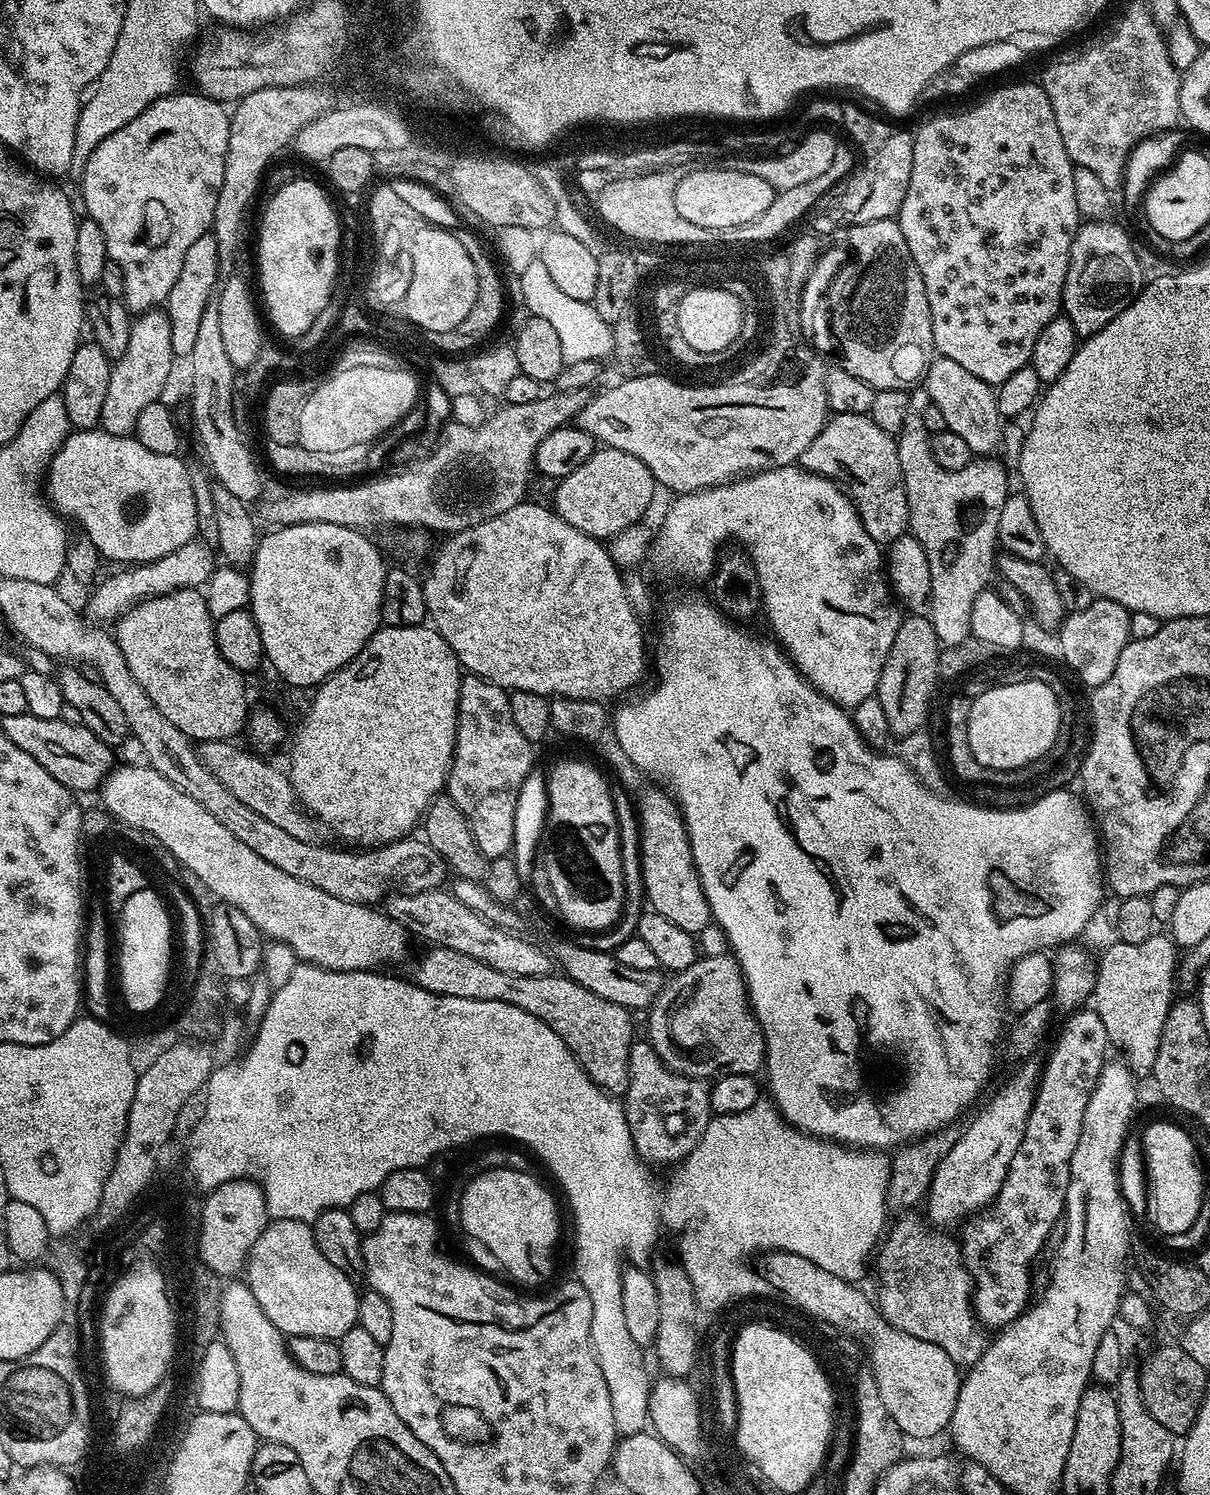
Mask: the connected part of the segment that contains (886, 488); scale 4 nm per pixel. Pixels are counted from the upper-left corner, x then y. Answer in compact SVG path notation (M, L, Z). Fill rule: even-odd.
M841 412L829 415L824 429L806 446L798 464L807 472L823 473L828 470L824 468L836 468L835 479L846 485L848 498L856 507L862 526L866 526L866 534L870 534L876 544L890 545L909 531L906 486L896 442L893 433L882 430L871 415Z

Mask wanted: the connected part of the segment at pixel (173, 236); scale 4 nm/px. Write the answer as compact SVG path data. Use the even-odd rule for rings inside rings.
M177 91L155 100L138 114L138 118L134 118L134 122L126 122L122 130L114 130L114 134L98 142L96 149L83 161L80 192L88 211L85 213L102 226L109 261L122 270L122 299L129 313L159 309L167 301L170 290L174 290L174 282L178 282L186 250L190 250L198 238L209 235L226 165L230 116L224 110L223 103L201 95L199 91Z

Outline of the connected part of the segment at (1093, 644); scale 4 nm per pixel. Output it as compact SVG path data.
M1093 598L1086 610L1069 612L1058 629L1060 639L1064 642L1064 652L1068 658L1068 666L1075 679L1080 679L1088 687L1095 690L1114 674L1114 666L1118 666L1118 658L1130 639L1130 613L1118 602L1103 598Z

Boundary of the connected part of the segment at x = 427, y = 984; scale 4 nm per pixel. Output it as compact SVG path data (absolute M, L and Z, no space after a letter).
M432 946L427 949L429 952L416 964L416 969L410 973L411 979L419 988L430 990L439 996L450 998L470 998L482 1002L506 1002L510 1006L518 1006L526 1010L526 1014L534 1014L574 1054L574 1058L584 1068L584 1073L594 1081L603 1091L617 1098L623 1097L628 1091L628 1059L630 1050L634 1043L632 1036L633 1013L627 1008L618 1006L614 1002L606 1002L606 998L598 998L590 990L578 986L574 981L569 980L563 974L549 974L547 976L515 976L514 974L502 974L502 970L494 970L494 966L486 966L486 962L478 962L478 958L470 958L470 954L458 954L458 950Z

